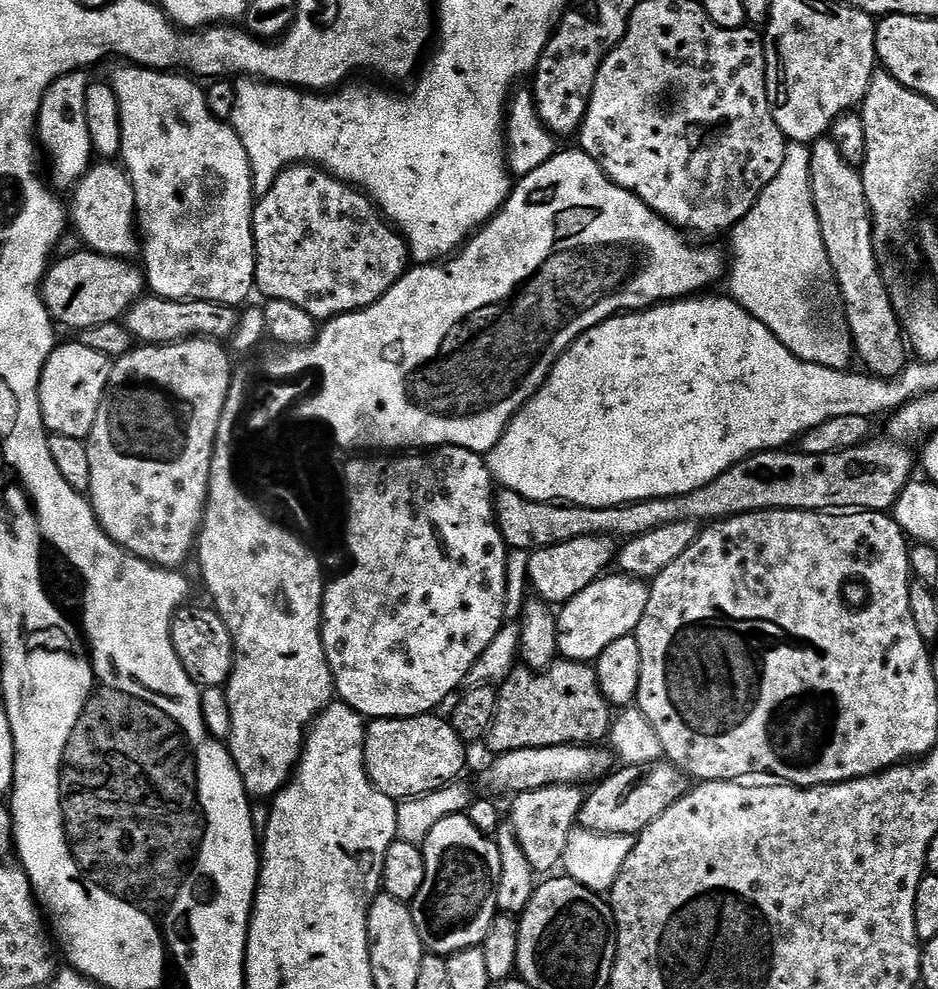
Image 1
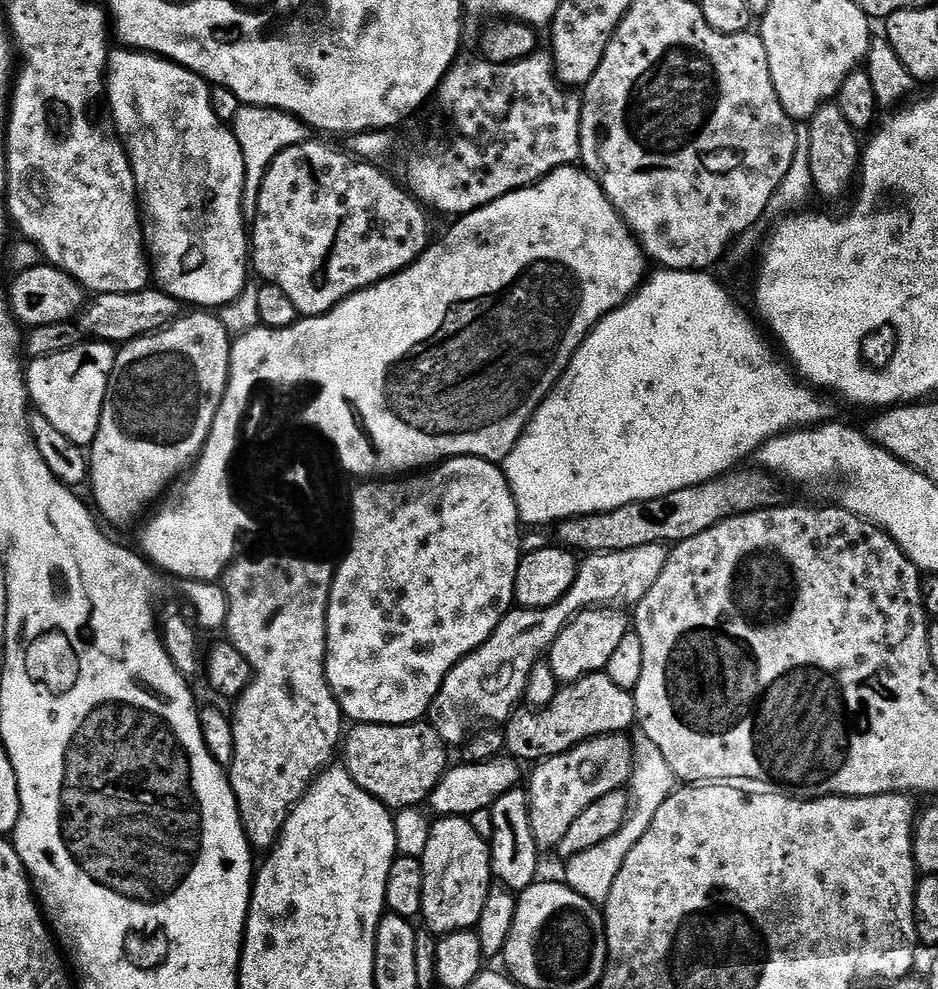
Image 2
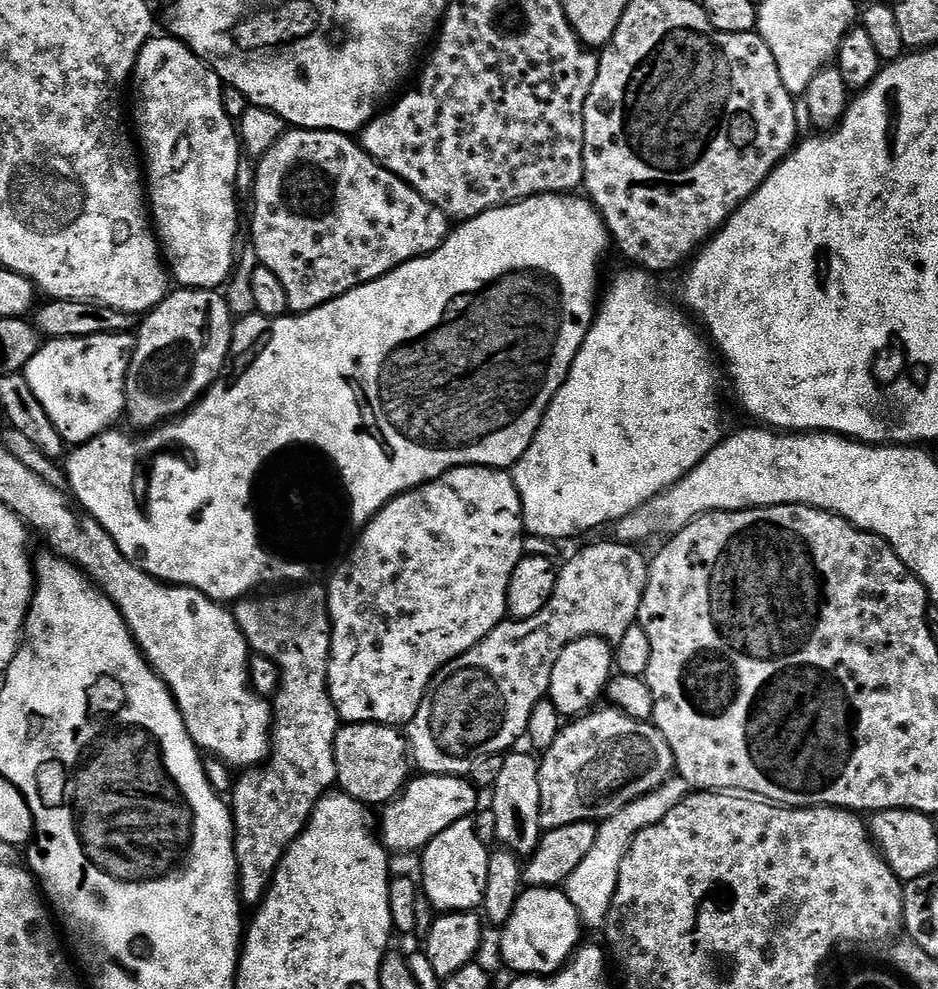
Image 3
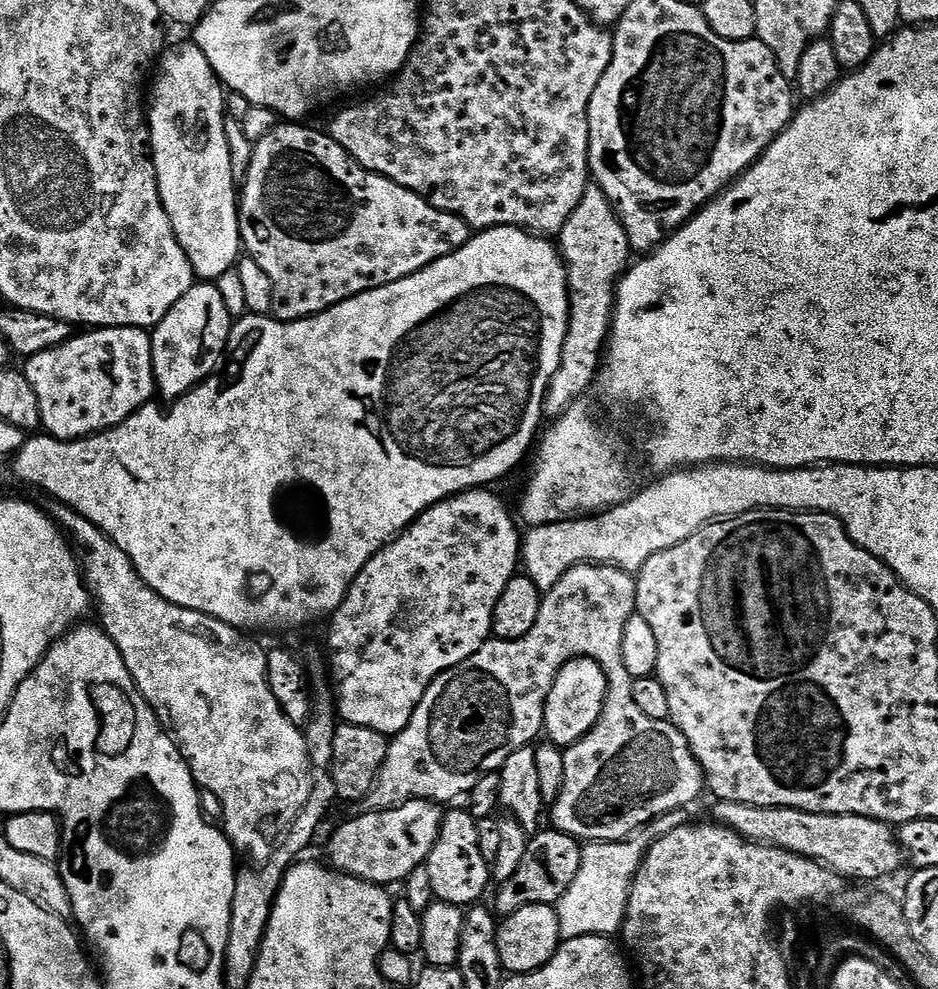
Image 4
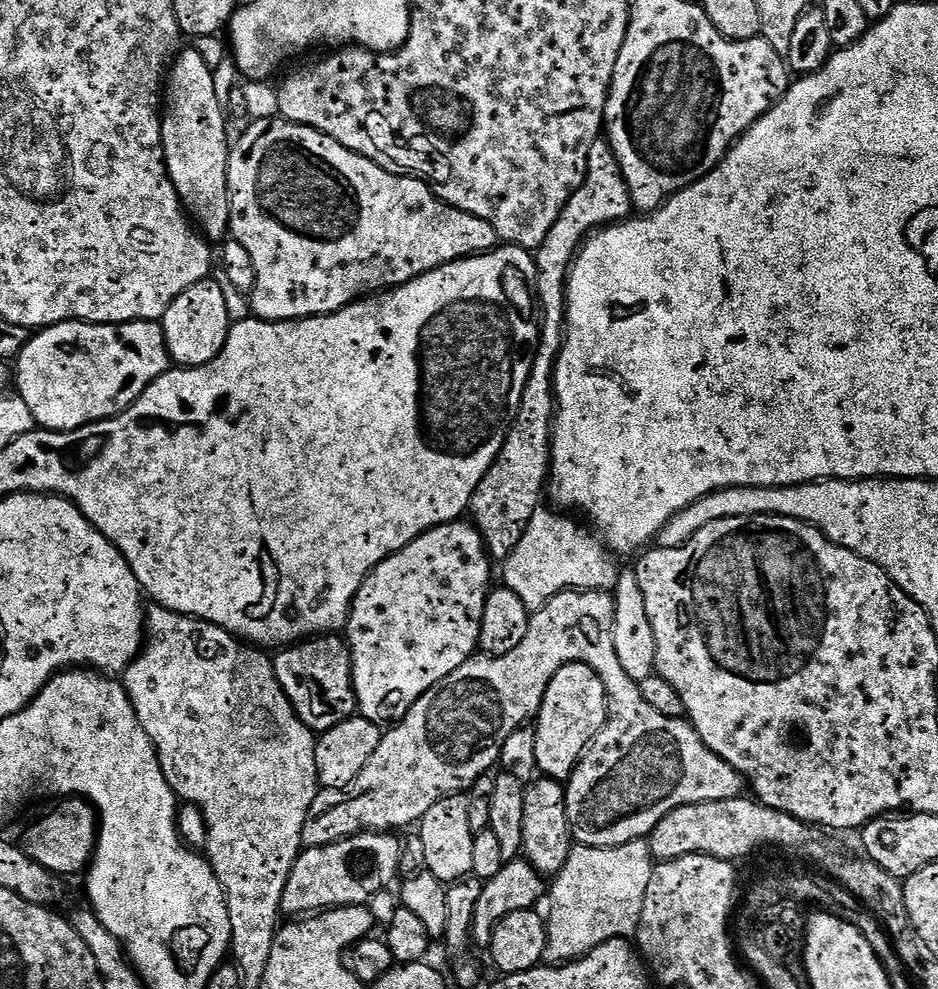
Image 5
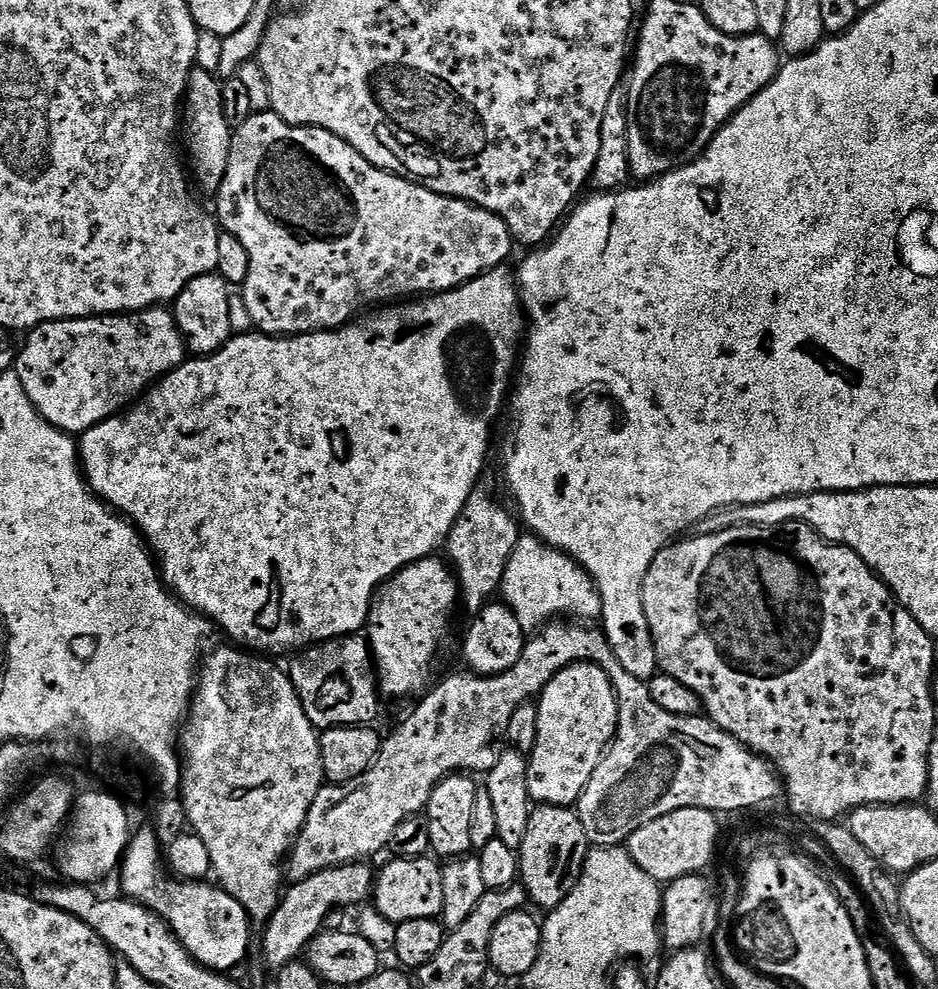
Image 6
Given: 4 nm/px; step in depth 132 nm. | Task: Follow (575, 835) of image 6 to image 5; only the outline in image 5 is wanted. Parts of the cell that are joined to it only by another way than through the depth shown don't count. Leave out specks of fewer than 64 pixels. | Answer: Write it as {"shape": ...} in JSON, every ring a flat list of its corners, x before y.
{"shape":[[536,778,524,790,524,809,522,810,524,847,522,852,545,878,555,877,557,872,562,871,574,847,572,827,566,818,564,789,565,785,559,780]]}

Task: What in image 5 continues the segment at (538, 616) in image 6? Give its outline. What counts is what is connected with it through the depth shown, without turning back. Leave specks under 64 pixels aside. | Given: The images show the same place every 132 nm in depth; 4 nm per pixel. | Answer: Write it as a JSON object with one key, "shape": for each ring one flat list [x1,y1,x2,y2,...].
{"shape":[[548,506,539,508,530,518,530,526,526,526,518,546,503,561,503,587,514,590,526,602,529,613,542,610,559,592,608,592,616,587,618,560,612,549,591,527,583,528,564,516,567,515]]}

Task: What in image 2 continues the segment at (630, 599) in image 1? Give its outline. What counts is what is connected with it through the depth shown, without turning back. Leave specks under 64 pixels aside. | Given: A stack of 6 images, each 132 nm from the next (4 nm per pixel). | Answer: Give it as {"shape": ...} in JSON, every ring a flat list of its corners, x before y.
{"shape":[[597,606,580,612,568,621,546,653,547,662,556,675,557,681,570,685,592,672,602,672,607,669,610,654,614,654,618,642,630,630,629,617,627,620,622,613,615,612,616,610,612,606]]}

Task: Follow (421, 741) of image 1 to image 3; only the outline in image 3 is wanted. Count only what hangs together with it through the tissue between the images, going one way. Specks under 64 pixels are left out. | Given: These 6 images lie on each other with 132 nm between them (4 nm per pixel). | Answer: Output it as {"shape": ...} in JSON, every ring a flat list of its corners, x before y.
{"shape":[[344,724,336,735,334,742,334,766,336,767,336,784,339,791,350,798,362,802,365,806,380,804,387,806,404,791,410,773,410,753,407,739,399,727,390,724]]}

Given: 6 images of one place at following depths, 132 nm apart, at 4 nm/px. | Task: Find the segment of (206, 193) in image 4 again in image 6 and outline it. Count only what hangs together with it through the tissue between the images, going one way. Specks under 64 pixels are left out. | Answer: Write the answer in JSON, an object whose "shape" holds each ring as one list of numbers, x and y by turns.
{"shape":[[193,71,188,80,186,93,186,128,188,124,188,152,192,155,190,172,209,194,220,191,220,183,224,181,228,155,232,149,233,129,229,128,223,116,223,94,221,81,211,72]]}

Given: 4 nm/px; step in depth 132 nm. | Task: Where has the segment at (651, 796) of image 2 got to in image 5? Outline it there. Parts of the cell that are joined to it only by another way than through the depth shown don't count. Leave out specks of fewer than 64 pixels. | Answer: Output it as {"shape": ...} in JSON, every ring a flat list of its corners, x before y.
{"shape":[[644,838,632,840,617,848,591,848,585,844,573,847,566,866,556,873,550,884,550,899,547,901,549,912,546,912,548,945,544,951,544,960,556,966,586,956,591,948,602,946,602,942,607,940,635,937,653,867,652,845]]}

